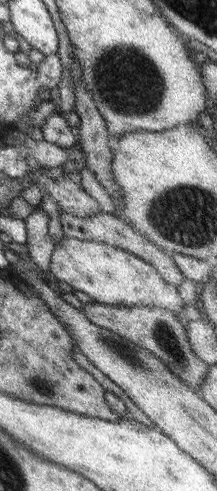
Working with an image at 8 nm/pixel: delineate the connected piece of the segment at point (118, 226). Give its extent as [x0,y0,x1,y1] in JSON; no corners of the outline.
[59,212,185,287]

